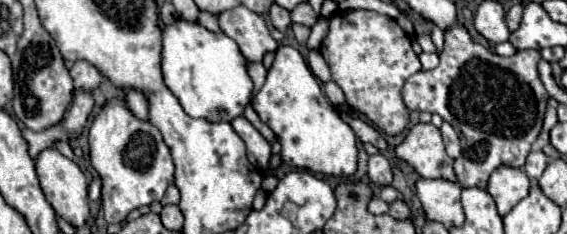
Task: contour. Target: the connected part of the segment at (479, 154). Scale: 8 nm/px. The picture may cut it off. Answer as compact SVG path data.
M453 23L445 29L445 45L443 51L439 53L439 65L431 71L417 71L411 75L403 89L401 97L407 109L419 109L419 111L429 111L447 117L449 113L455 117L459 131L465 135L465 149L459 159L455 159L455 173L461 183L461 187L479 187L487 189L489 175L501 167L523 167L525 159L531 151L533 141L537 139L541 125L543 125L543 115L545 115L545 105L549 99L549 93L545 91L539 73L537 73L537 63L541 59L541 53L535 49L527 51L517 51L511 57L499 57L491 49L475 43L467 29L459 23Z

